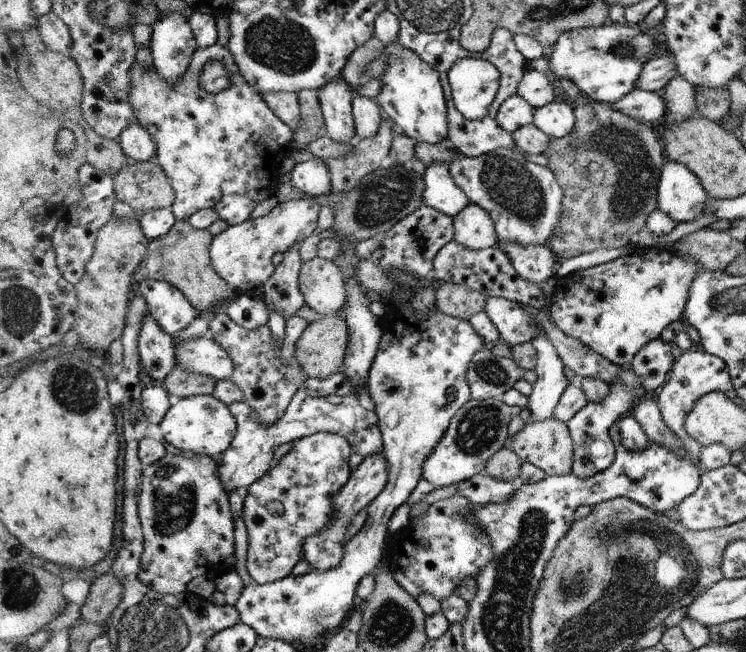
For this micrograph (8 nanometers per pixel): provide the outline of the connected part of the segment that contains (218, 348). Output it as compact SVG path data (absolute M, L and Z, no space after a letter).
M210 334L194 340L181 340L176 345L176 358L177 368L212 376L218 380L232 379L236 370L232 355Z

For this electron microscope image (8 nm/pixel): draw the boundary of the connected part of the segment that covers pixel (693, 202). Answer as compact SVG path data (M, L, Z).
M668 159L664 162L664 168L660 170L660 182L658 188L657 209L664 214L668 214L677 223L689 222L702 216L704 206L709 200L707 191L704 190L703 183L684 164L672 162Z

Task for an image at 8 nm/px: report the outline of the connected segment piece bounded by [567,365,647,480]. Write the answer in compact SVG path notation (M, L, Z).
M629 365L620 366L620 368L622 368L622 372L616 378L616 384L608 384L610 387L608 396L602 402L587 402L586 406L582 410L578 410L567 422L573 440L572 474L578 476L580 480L604 472L613 463L617 448L612 443L608 430L612 424L617 424L623 416L630 414L632 402L647 395L642 380L634 374L634 370Z

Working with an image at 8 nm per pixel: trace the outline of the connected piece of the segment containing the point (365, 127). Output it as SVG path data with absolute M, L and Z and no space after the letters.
M356 96L351 102L352 120L354 120L354 140L374 138L381 119L378 105L368 97Z

